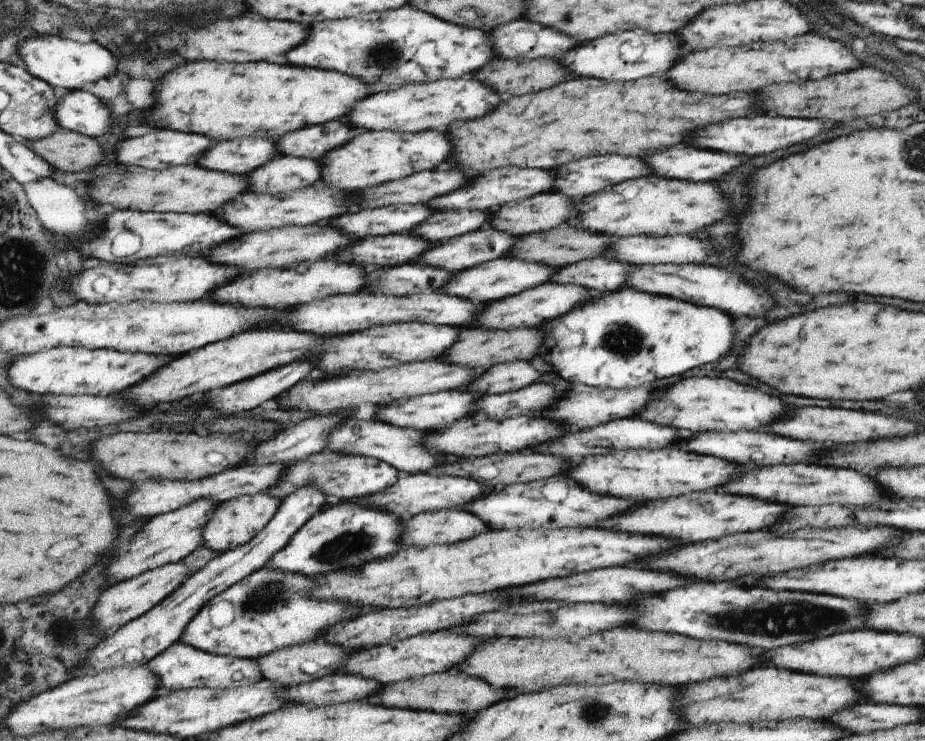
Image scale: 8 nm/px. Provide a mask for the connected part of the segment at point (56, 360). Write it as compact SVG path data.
M58 347L49 348L43 351L37 351L28 355L20 356L17 362L11 362L7 365L7 380L11 386L16 389L33 392L35 394L57 394L57 395L97 395L111 396L117 395L129 386L149 378L157 368L167 364L172 360L172 356L163 356L163 354L145 354L131 352L117 352L111 349L88 349L85 347Z

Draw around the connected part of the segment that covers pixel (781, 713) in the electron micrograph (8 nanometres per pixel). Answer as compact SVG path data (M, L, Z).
M751 668L745 674L733 676L733 678L711 678L705 682L697 682L691 686L681 688L685 694L685 718L691 724L703 724L703 722L753 722L759 718L765 720L785 720L785 718L813 718L827 716L833 712L839 712L843 708L849 708L859 700L859 694L853 690L853 682L849 678L837 678L837 676L811 676L803 672L791 672L791 670L777 670L777 668Z

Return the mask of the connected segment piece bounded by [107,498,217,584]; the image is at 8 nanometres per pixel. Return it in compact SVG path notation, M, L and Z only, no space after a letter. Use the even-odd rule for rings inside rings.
M197 498L185 506L179 506L177 510L161 514L157 518L151 518L149 524L141 524L141 530L133 536L133 544L117 544L117 562L113 560L107 568L109 582L115 584L129 576L139 576L145 571L153 570L164 564L179 562L184 556L195 550L201 543L201 528L211 518L216 502L207 498Z

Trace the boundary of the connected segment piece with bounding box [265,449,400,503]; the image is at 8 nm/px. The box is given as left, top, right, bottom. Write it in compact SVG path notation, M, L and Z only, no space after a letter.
M324 449L317 454L309 454L303 460L285 465L279 482L269 486L269 490L265 490L265 493L277 498L277 502L280 503L295 490L313 486L324 494L327 500L353 501L355 498L365 498L365 496L385 490L387 486L391 486L397 480L399 473L389 466L389 463L376 458L331 453Z

